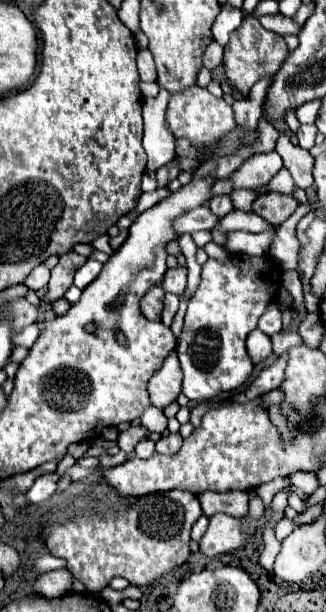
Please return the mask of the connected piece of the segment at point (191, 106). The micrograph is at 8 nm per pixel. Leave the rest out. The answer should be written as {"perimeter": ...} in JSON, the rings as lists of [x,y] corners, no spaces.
{"perimeter":[[[193,86],[187,92],[171,96],[169,106],[167,106],[167,124],[177,138],[179,136],[189,138],[193,146],[197,146],[205,154],[213,152],[215,144],[223,138],[223,134],[235,128],[231,106],[223,98],[215,98],[213,94],[209,94],[209,90],[199,88],[199,86]]]}

